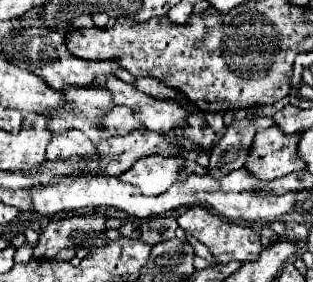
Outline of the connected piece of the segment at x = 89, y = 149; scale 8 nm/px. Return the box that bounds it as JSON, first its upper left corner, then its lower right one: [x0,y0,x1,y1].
[46,129,100,171]

